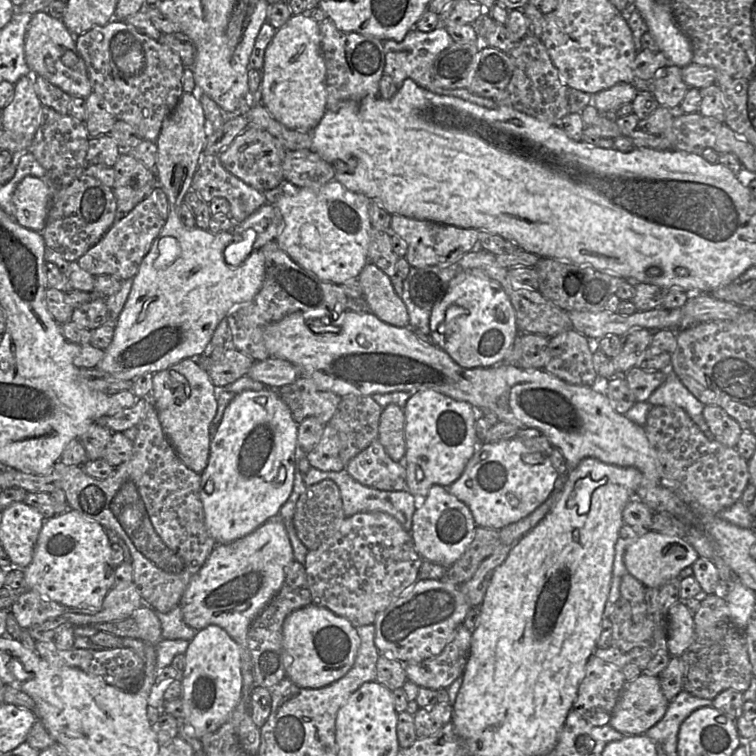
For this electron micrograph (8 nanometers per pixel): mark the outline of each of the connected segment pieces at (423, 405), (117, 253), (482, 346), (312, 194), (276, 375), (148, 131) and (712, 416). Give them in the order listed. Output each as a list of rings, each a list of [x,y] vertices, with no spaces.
[[[434,390],[412,394],[404,406],[406,485],[412,495],[426,498],[433,485],[448,488],[463,473],[475,453],[479,440],[475,422],[481,417],[472,405],[455,400]]]
[[[156,184],[149,195],[126,215],[119,215],[101,239],[78,260],[77,265],[93,276],[108,274],[120,280],[133,278],[164,226],[169,212],[167,195]]]
[[[479,269],[466,270],[453,278],[444,297],[430,310],[434,344],[466,369],[503,363],[518,334],[515,310],[508,295]]]
[[[331,180],[319,188],[299,187],[294,192],[282,193],[276,199],[276,201],[271,204],[275,205],[281,211],[284,220],[284,228],[277,236],[276,242],[278,246],[283,251],[285,251],[293,261],[295,261],[304,269],[313,272],[319,279],[325,282],[335,283],[337,285],[341,285],[348,280],[357,278],[359,276],[363,267],[368,263],[368,251],[371,241],[371,231],[373,229],[370,218],[370,198],[364,194],[352,192],[346,189],[340,182]]]
[[[279,358],[254,361],[246,374],[252,380],[261,382],[265,387],[272,389],[280,389],[294,382],[300,375],[296,366]]]
[[[113,19],[106,25],[96,26],[74,37],[77,50],[85,62],[92,91],[103,97],[116,119],[132,125],[142,139],[155,142],[164,119],[174,110],[184,93],[182,79],[185,67],[180,57],[167,46],[120,19]]]
[[[714,405],[704,406],[703,417],[716,441],[727,447],[736,448],[743,430],[734,418],[723,408]]]

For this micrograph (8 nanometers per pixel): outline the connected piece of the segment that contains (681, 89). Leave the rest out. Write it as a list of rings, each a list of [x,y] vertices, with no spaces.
[[[671,65],[656,74],[652,83],[652,94],[659,106],[668,109],[680,106],[689,88],[682,79],[681,70]]]

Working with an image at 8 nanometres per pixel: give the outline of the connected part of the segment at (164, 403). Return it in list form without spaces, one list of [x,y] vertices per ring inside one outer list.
[[[191,358],[153,374],[150,394],[162,430],[186,467],[199,475],[206,468],[210,452],[209,427],[217,411],[217,399],[212,381],[204,367]]]

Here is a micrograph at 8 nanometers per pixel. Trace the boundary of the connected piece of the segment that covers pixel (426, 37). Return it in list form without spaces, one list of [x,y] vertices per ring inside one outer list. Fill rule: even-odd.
[[[439,26],[430,32],[423,32],[414,27],[400,42],[392,39],[384,40],[383,47],[386,58],[384,73],[389,75],[398,87],[402,85],[406,78],[411,78],[419,86],[433,93],[459,97],[489,109],[499,107],[499,104],[495,100],[473,94],[466,88],[449,89],[438,85],[438,82],[434,78],[434,63],[439,54],[453,43],[454,40],[443,26]]]

